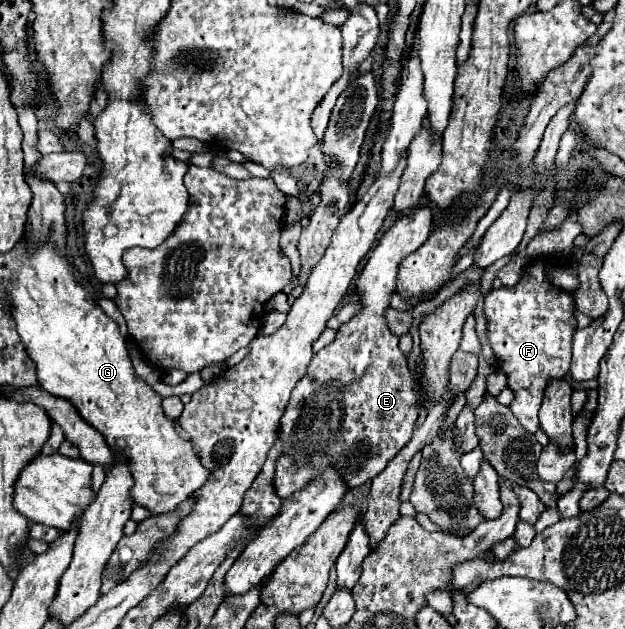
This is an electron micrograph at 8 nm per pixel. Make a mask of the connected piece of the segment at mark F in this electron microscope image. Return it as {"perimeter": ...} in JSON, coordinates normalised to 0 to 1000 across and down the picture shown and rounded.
{"perimeter":[[[854,410],[826,455],[784,461],[774,474],[774,506],[794,582],[813,598],[813,617],[822,623],[813,649],[851,690],[864,680],[861,652],[877,607],[902,601],[912,588],[915,531],[925,515],[918,506],[918,471],[890,458],[874,439],[877,426],[899,426],[902,420],[896,410]]]}

